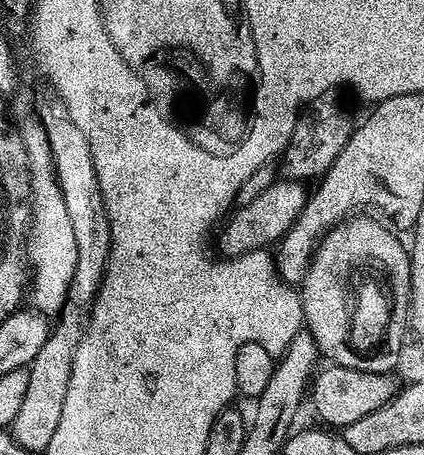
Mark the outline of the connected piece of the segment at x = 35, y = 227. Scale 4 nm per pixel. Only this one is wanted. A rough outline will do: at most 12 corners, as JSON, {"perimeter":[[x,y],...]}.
{"perimeter":[[31,147],[29,303],[58,313],[77,265],[47,147]]}

